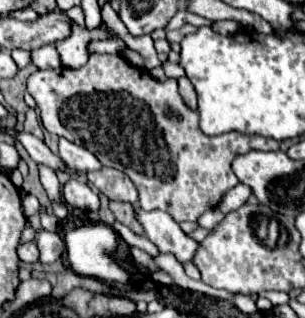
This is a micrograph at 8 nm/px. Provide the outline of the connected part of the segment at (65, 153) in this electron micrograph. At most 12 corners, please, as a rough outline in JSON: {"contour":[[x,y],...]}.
{"contour":[[63,137],[59,157],[77,173],[101,169],[85,147]]}

